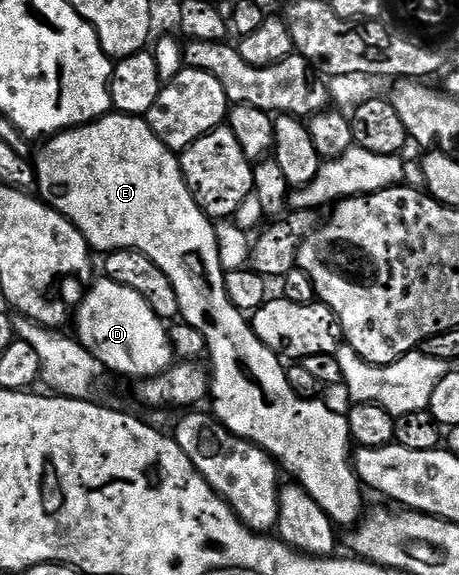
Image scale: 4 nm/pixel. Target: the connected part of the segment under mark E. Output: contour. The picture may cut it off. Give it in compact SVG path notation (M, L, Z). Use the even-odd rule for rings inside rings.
M110 113L104 115L101 119L94 119L92 123L84 123L82 127L73 127L69 131L60 131L59 134L52 136L48 140L49 143L41 151L41 156L38 157L37 163L35 159L35 179L39 184L41 183L41 191L39 195L44 202L49 206L60 211L69 220L78 227L83 233L83 237L89 242L90 248L94 252L105 251L104 253L112 253L115 251L141 251L147 257L151 257L151 261L155 261L155 265L159 265L159 269L163 269L163 273L167 273L167 277L171 281L171 285L175 285L175 293L179 297L179 305L181 306L180 318L184 322L190 323L195 329L199 329L199 333L203 333L205 338L205 345L207 348L207 359L213 362L211 366L211 400L213 399L212 414L222 423L232 435L243 437L247 441L251 441L256 447L261 447L268 455L273 456L274 460L282 468L285 467L294 475L296 482L301 485L307 484L307 489L315 497L318 505L325 510L334 524L341 525L341 523L356 524L362 518L363 510L361 511L361 491L363 492L363 484L360 479L349 475L341 467L336 467L332 463L333 458L337 458L339 462L350 462L351 451L349 455L349 447L351 448L351 436L349 433L349 416L337 411L332 411L325 403L320 403L317 399L300 399L297 396L297 391L293 388L293 383L289 380L289 375L285 372L282 356L278 355L276 351L270 349L253 331L252 322L247 318L246 312L242 311L240 307L234 305L233 300L230 299L227 293L227 285L225 284L225 277L227 272L221 267L219 261L219 245L217 244L217 229L214 220L210 219L208 215L202 211L197 203L197 198L194 197L193 192L190 191L189 186L185 184L185 175L181 171L181 160L174 152L169 150L165 142L157 136L150 128L148 122L140 115L123 115L120 113ZM293 455L302 455L309 463L321 463L314 471L308 471L301 463L296 463L293 460Z

